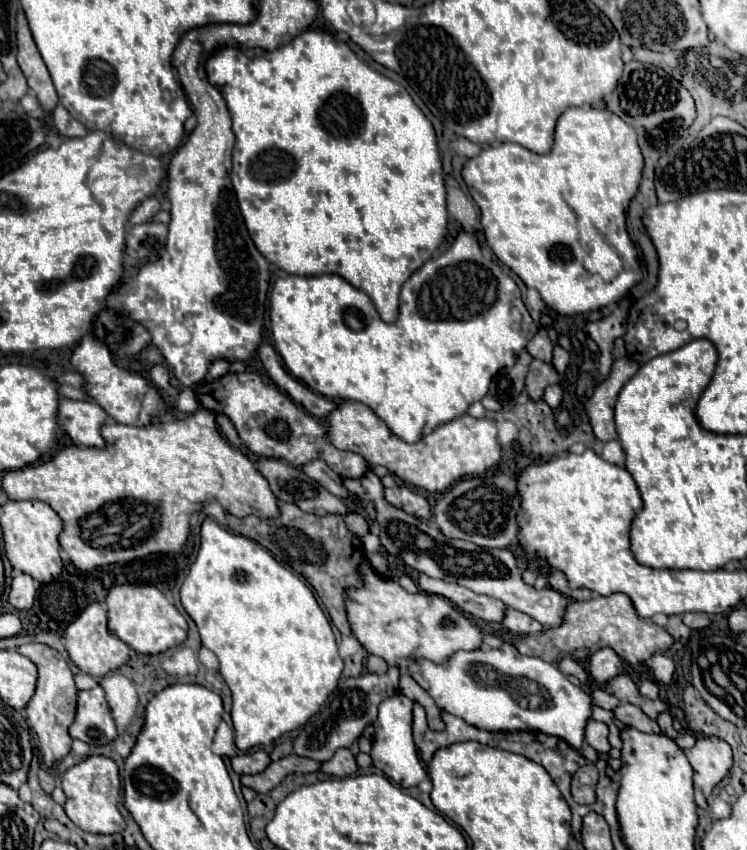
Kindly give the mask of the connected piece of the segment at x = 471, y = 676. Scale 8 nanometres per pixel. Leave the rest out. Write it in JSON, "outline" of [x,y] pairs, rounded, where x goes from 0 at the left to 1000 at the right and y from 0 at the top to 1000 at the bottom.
{"outline":[[[685,758],[669,762],[640,762],[632,767],[616,765],[605,769],[605,779],[581,781],[578,776],[552,776],[546,793],[584,824],[584,828],[635,852],[637,856],[656,861],[685,859],[726,859],[731,864],[758,871],[766,880],[776,880],[782,873],[782,854],[790,845],[793,826],[790,816],[766,805],[744,784],[699,772]]]}

